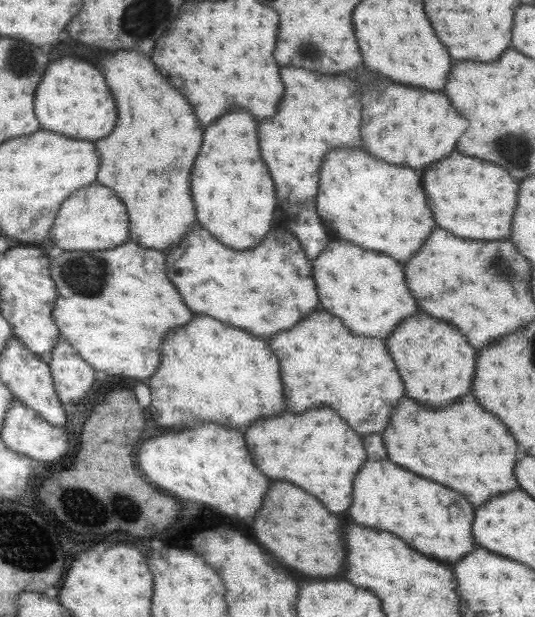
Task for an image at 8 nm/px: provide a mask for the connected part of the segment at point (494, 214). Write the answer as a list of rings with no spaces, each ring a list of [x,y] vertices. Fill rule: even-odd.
[[[458,151],[444,157],[444,161],[428,165],[423,171],[422,177],[426,177],[426,187],[430,193],[430,209],[434,209],[438,227],[442,225],[442,229],[450,229],[452,233],[458,233],[458,237],[478,241],[510,237],[518,183],[508,171],[494,163],[466,157]]]

